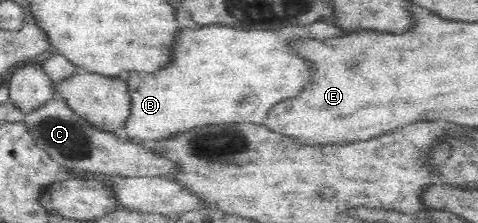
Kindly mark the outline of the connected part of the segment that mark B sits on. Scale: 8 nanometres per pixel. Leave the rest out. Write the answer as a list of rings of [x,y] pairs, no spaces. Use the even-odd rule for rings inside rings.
[[[311,24],[311,26],[287,26],[281,30],[243,30],[229,26],[203,26],[199,30],[179,30],[174,50],[174,58],[169,66],[155,74],[130,74],[128,94],[130,94],[130,115],[123,126],[130,138],[136,142],[147,144],[166,141],[169,136],[192,131],[199,126],[207,126],[207,122],[259,122],[267,118],[267,108],[275,106],[279,98],[287,98],[287,94],[295,94],[299,86],[303,86],[303,78],[307,78],[307,62],[303,58],[295,58],[295,54],[287,54],[287,46],[283,46],[283,38],[291,38],[291,34],[335,34],[341,30],[339,26],[329,24]]]

